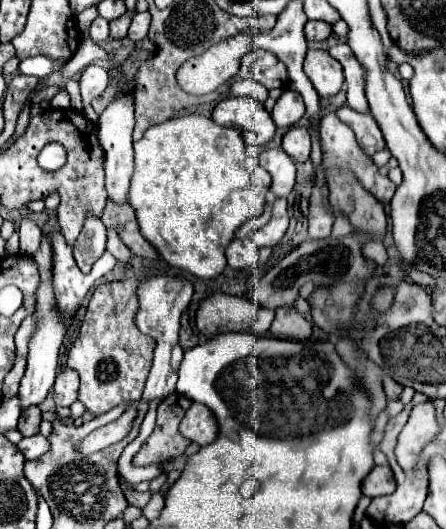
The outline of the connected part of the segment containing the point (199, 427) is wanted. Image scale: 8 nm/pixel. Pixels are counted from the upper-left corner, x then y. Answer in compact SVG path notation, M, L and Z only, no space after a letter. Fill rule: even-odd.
M193 402L181 420L179 432L191 442L197 442L199 446L207 446L217 438L219 426L213 412L207 406Z

